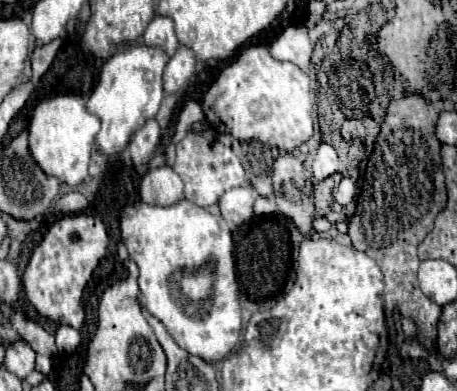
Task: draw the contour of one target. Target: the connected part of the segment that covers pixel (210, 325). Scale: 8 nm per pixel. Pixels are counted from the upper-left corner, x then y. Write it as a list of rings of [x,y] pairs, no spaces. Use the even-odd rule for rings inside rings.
[[[179,200],[171,206],[135,202],[123,208],[119,228],[129,258],[139,266],[139,304],[151,316],[161,320],[173,340],[189,354],[203,358],[207,364],[227,358],[239,342],[241,304],[233,260],[233,238],[229,224],[223,220],[223,216],[211,214],[207,208],[201,208],[189,200]],[[211,260],[217,260],[211,312],[207,314],[207,318],[191,318],[169,296],[167,280],[177,268],[205,266]]]

